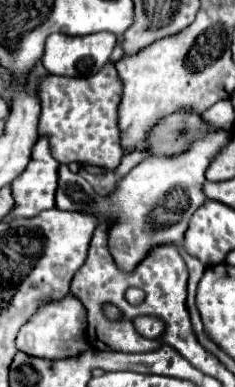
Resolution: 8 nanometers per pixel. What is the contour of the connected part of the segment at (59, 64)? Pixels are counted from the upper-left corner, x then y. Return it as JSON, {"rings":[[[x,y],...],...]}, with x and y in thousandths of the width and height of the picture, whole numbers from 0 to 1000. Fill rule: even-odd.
{"rings":[[[226,85],[200,96],[174,158],[217,194],[396,194],[464,158],[489,111],[481,85],[396,85],[362,96]]]}

